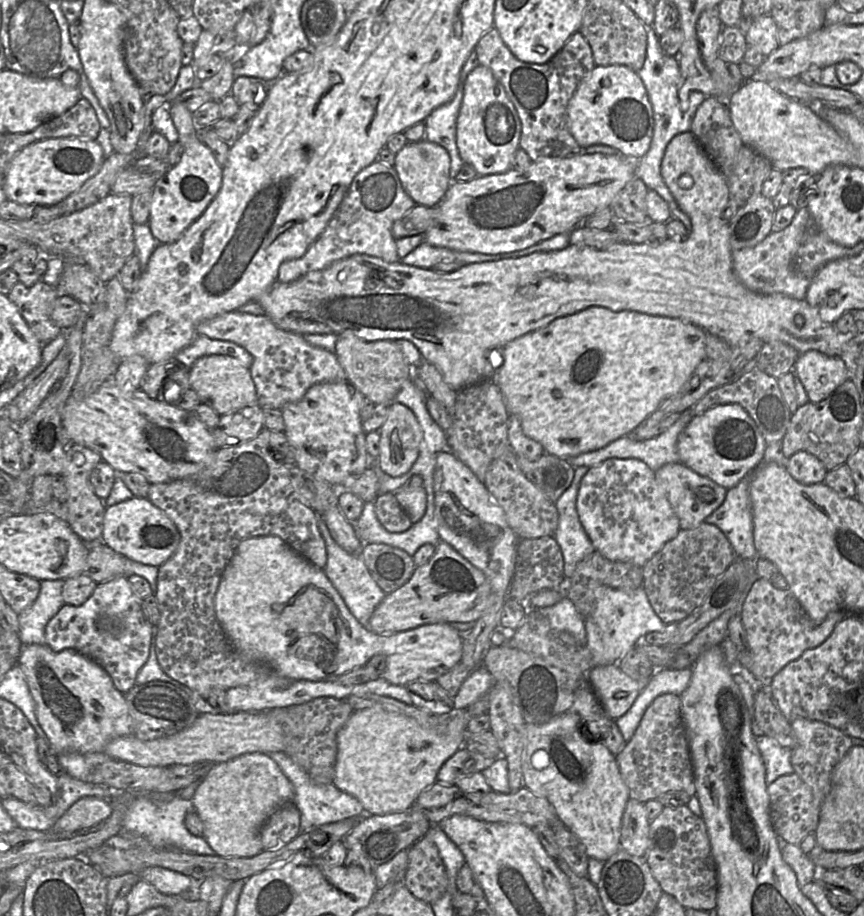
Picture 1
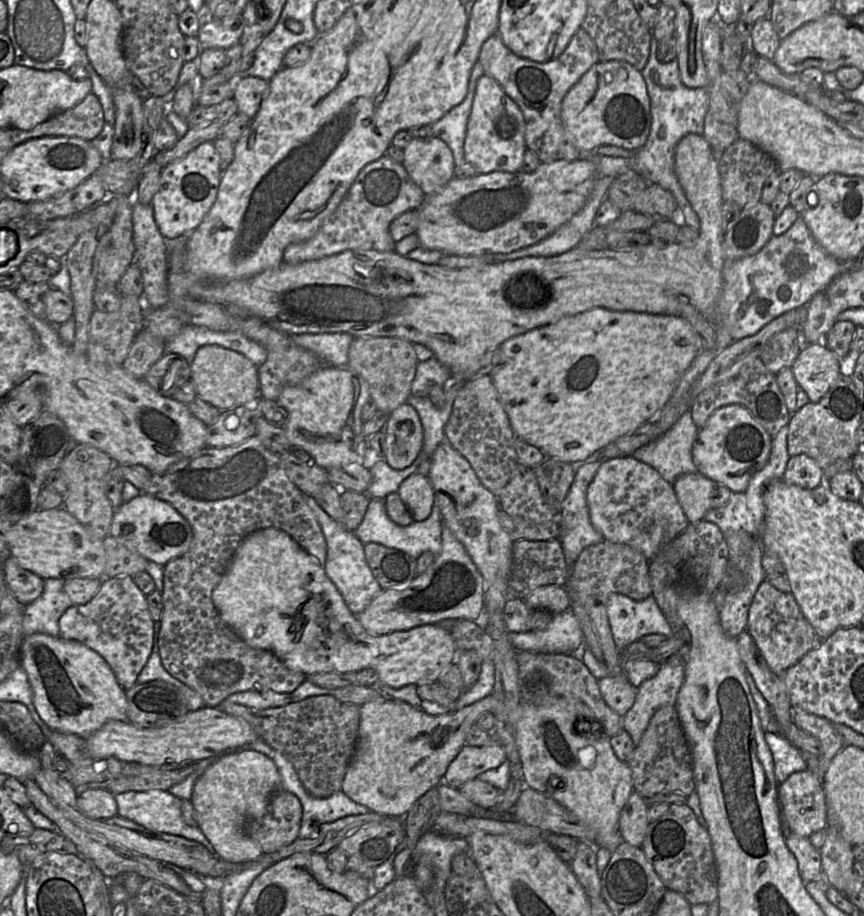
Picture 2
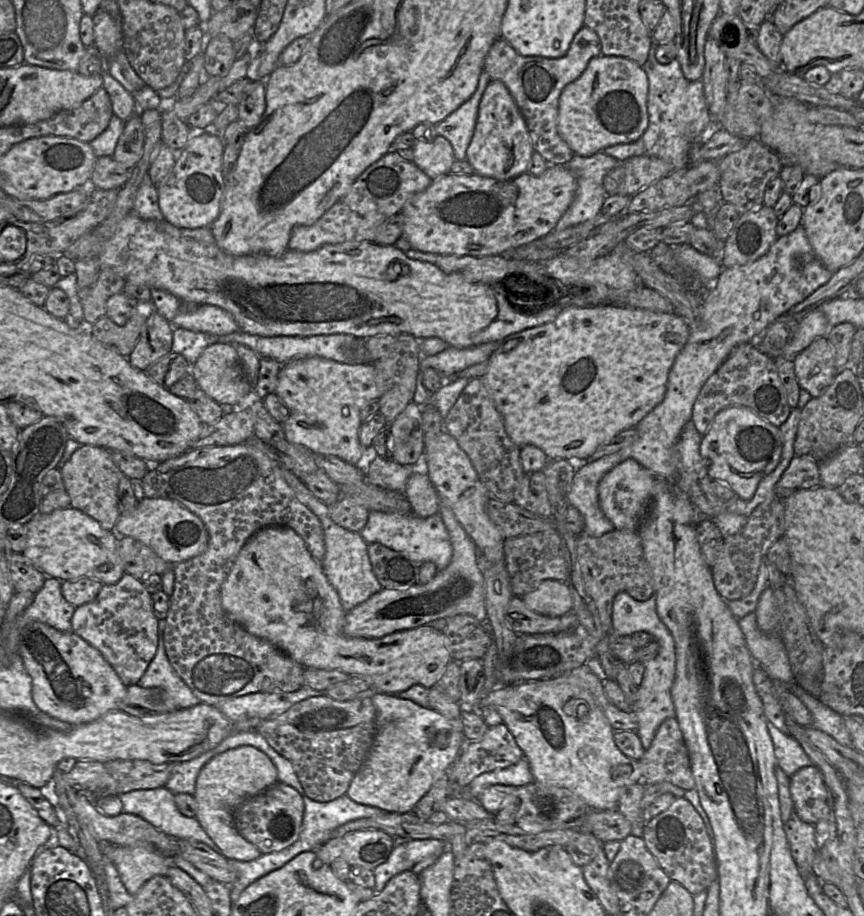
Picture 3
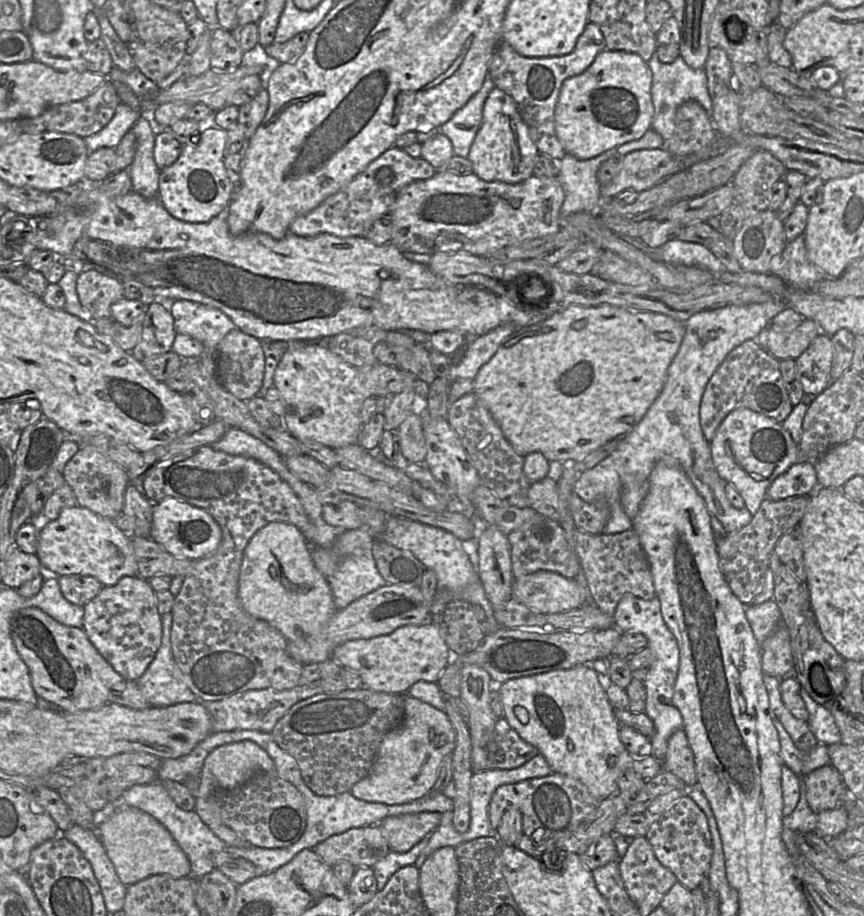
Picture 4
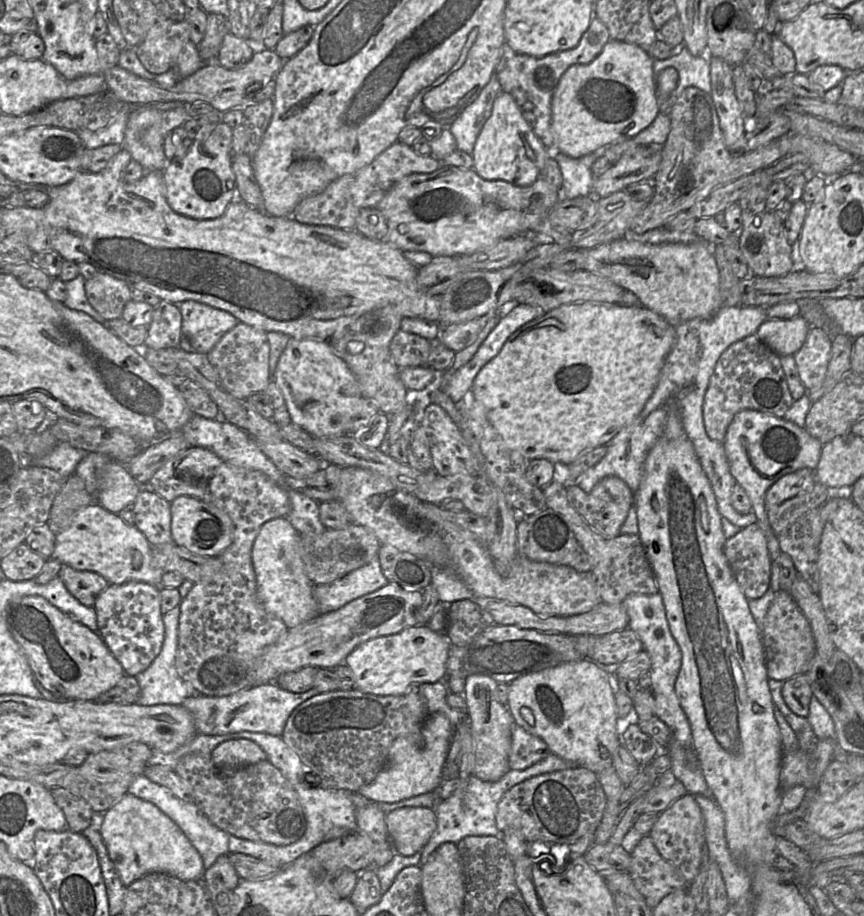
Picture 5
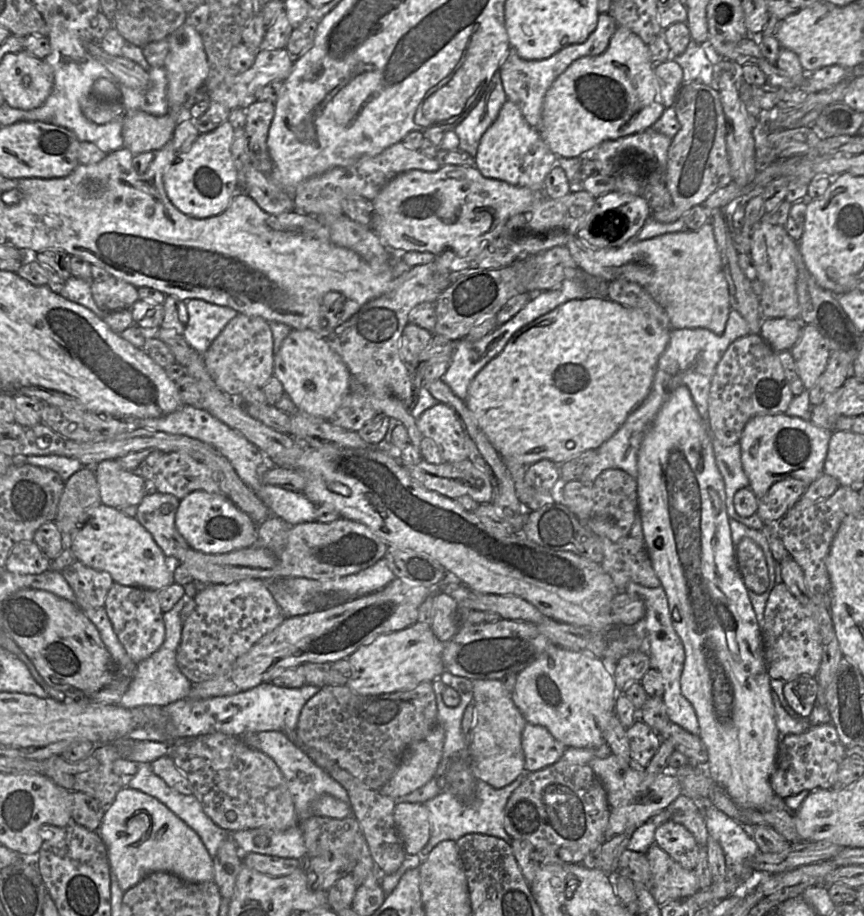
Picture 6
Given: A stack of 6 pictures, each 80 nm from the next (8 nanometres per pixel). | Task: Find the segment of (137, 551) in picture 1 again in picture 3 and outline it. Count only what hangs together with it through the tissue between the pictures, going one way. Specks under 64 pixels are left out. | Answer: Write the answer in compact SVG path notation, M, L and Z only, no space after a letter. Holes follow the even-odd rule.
M144 497L132 511L123 511L113 532L118 536L131 537L149 546L165 562L175 565L200 555L207 547L208 532L199 517L179 502Z

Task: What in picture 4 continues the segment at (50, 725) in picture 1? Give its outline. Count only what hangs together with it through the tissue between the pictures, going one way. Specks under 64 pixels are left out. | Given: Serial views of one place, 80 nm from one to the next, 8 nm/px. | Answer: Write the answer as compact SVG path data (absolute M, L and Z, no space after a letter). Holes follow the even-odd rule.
M38 607L21 608L13 614L11 635L19 655L29 669L36 695L54 703L64 712L76 713L100 708L111 702L113 692L122 691L125 687L123 677L99 653L83 628L66 626Z

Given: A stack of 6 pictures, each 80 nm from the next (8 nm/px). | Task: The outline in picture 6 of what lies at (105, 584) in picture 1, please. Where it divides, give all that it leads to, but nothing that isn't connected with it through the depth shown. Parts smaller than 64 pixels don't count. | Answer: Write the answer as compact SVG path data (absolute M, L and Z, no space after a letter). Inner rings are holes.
M114 582L107 593L103 607L115 634L134 663L139 664L163 644L165 626L158 591Z

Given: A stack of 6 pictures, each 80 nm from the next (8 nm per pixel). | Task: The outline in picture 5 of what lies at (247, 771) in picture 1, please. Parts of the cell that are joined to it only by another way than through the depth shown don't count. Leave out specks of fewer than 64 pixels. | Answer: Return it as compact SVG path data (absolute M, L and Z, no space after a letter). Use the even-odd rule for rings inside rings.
M233 739L216 746L211 759L216 770L221 774L232 774L239 768L266 760L262 748L249 739Z

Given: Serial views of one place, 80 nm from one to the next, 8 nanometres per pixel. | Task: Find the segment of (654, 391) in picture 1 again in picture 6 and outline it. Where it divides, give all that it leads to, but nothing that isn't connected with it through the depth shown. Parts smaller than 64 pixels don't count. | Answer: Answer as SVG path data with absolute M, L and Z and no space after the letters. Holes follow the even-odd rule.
M591 297L566 301L550 312L528 323L517 331L503 350L486 364L471 381L464 401L479 429L502 459L513 460L526 467L547 459L562 464L587 450L593 450L608 440L625 422L629 414L648 395L658 361L670 339L670 330L641 310L623 306L607 298Z

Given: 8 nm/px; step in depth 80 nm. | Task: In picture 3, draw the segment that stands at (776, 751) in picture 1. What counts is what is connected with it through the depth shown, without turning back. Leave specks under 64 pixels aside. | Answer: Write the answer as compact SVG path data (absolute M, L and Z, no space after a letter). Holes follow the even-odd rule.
M767 722L769 735L774 746L776 765L791 777L801 768L812 766L812 762L802 746L790 735L778 730Z

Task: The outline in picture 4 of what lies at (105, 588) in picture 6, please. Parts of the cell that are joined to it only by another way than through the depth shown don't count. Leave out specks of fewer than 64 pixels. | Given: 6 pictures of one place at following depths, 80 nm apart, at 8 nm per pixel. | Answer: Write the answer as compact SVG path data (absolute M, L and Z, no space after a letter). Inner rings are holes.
M61 575L58 577L63 596L78 606L86 605L101 591L101 582L90 575Z

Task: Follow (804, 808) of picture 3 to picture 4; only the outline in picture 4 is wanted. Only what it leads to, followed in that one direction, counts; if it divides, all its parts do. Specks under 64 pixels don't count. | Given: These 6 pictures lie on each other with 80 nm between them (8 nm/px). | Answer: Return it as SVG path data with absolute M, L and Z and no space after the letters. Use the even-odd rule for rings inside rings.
M831 764L817 768L802 778L807 803L818 814L833 809L847 798L847 788L838 770Z

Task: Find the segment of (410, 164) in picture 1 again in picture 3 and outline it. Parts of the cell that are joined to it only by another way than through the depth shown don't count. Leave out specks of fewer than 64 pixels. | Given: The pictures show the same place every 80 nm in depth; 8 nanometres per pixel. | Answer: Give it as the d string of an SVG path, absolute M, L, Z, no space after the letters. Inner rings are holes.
M438 135L432 141L415 140L411 148L412 162L432 180L451 173L454 151L443 136Z

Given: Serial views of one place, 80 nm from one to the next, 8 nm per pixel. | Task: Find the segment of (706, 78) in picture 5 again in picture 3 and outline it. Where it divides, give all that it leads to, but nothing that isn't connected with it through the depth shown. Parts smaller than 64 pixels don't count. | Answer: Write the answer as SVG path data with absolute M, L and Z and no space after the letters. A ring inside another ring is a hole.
M653 40L648 59L642 66L649 81L649 125L641 139L646 155L662 159L670 163L675 170L680 170L687 166L687 157L692 146L699 143L699 136L711 125L711 115L702 80L687 80L676 59L668 64L660 64L656 60L657 45Z

